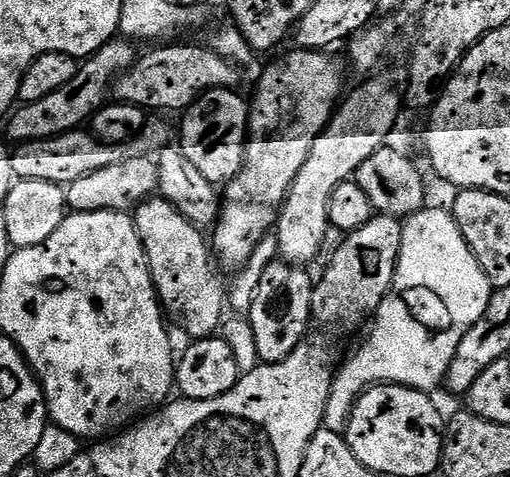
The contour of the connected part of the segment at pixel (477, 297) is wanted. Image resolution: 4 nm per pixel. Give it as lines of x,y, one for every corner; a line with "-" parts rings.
425,207
410,216
408,225
417,229
414,235
414,247
420,251
421,260
401,262
398,275
393,279
391,293
386,295
374,312
376,321
368,337
368,343
362,346
345,365
343,371
340,371
341,380
342,377
346,380
344,385
348,389
342,387
341,382
334,383
323,419
323,424
327,428
336,429
345,426
350,411
357,402
357,391
363,391
368,387
390,383
415,388
417,391
434,392
438,385
440,387
445,382
450,363
464,335
469,333
477,322
486,318
489,311
494,288
490,278
484,273
480,261
476,261
468,241
464,241
453,212
447,208
444,210

